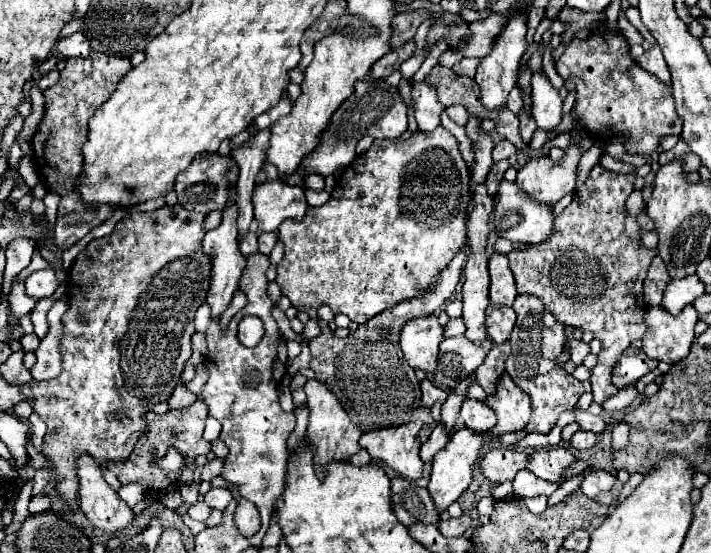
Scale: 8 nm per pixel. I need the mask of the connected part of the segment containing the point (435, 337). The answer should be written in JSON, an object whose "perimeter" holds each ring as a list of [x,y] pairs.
{"perimeter":[[[434,315],[412,319],[402,327],[400,347],[412,369],[436,373],[438,345],[444,339],[444,329]]]}

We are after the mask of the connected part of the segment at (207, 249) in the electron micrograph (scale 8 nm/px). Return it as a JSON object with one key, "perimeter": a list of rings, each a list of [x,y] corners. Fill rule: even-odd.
{"perimeter":[[[232,191],[232,193],[230,193],[230,203],[228,203],[228,207],[224,209],[220,227],[208,231],[208,233],[204,235],[204,241],[202,241],[202,249],[204,249],[204,253],[212,257],[212,285],[210,285],[210,289],[208,289],[208,297],[206,297],[206,301],[208,301],[210,307],[212,307],[212,317],[220,317],[220,315],[228,309],[230,299],[232,299],[234,291],[238,289],[238,281],[240,281],[242,269],[244,269],[244,265],[246,265],[246,257],[244,257],[244,255],[240,253],[240,249],[238,249],[236,217],[238,217],[238,209],[236,209],[236,193]]]}

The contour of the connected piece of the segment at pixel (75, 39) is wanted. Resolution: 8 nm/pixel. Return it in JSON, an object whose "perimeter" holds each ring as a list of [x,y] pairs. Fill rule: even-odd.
{"perimeter":[[[72,33],[64,39],[60,39],[56,49],[62,57],[88,57],[90,41],[86,39],[84,33]]]}

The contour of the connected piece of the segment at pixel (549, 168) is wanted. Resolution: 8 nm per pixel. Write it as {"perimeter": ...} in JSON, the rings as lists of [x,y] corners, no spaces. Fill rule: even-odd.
{"perimeter":[[[580,127],[574,129],[574,143],[566,147],[566,155],[562,163],[554,163],[548,155],[532,157],[520,171],[516,183],[540,203],[556,203],[566,193],[572,193],[576,187],[576,167],[582,155],[580,139],[584,131]]]}

